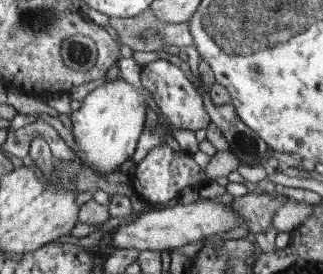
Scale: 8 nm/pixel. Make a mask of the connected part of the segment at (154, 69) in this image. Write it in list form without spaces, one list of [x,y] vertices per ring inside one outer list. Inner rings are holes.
[[[163,58],[157,59],[143,66],[140,79],[143,88],[150,90],[153,94],[155,104],[159,109],[159,117],[157,117],[157,127],[145,127],[143,130],[136,153],[134,157],[131,157],[135,165],[144,160],[155,148],[166,145],[165,139],[170,136],[173,127],[196,132],[212,124],[198,91],[177,65]]]

